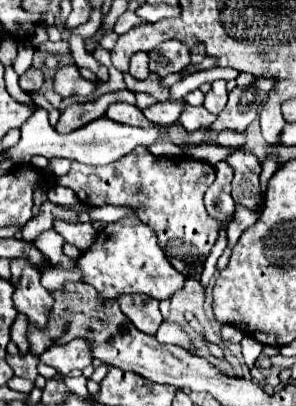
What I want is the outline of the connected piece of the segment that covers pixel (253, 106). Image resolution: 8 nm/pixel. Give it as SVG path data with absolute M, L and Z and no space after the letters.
M234 87L230 91L230 99L224 107L224 111L218 115L216 123L210 127L210 129L218 129L218 131L224 131L224 129L230 129L230 131L246 131L246 127L254 121L254 117L258 115L258 99L250 99L248 95L248 89L242 89L242 87Z

